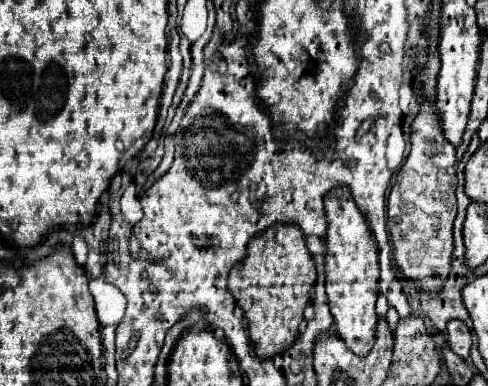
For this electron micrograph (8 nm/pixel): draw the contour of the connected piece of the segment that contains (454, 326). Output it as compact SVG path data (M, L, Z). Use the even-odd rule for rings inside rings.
M449 321L447 325L447 341L449 347L461 357L461 359L469 359L469 349L471 349L471 331L467 329L467 325L463 321Z

